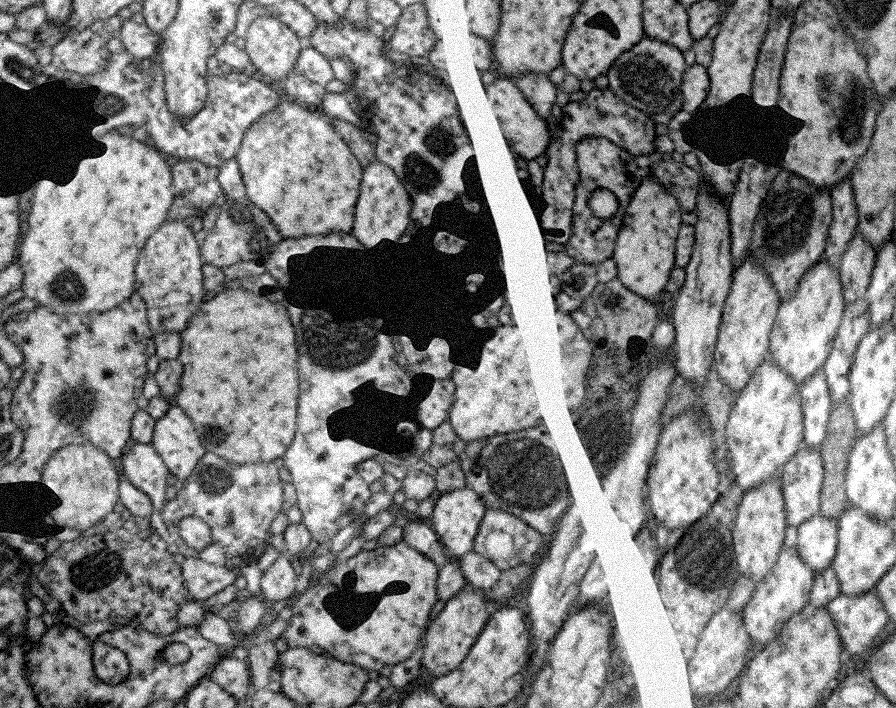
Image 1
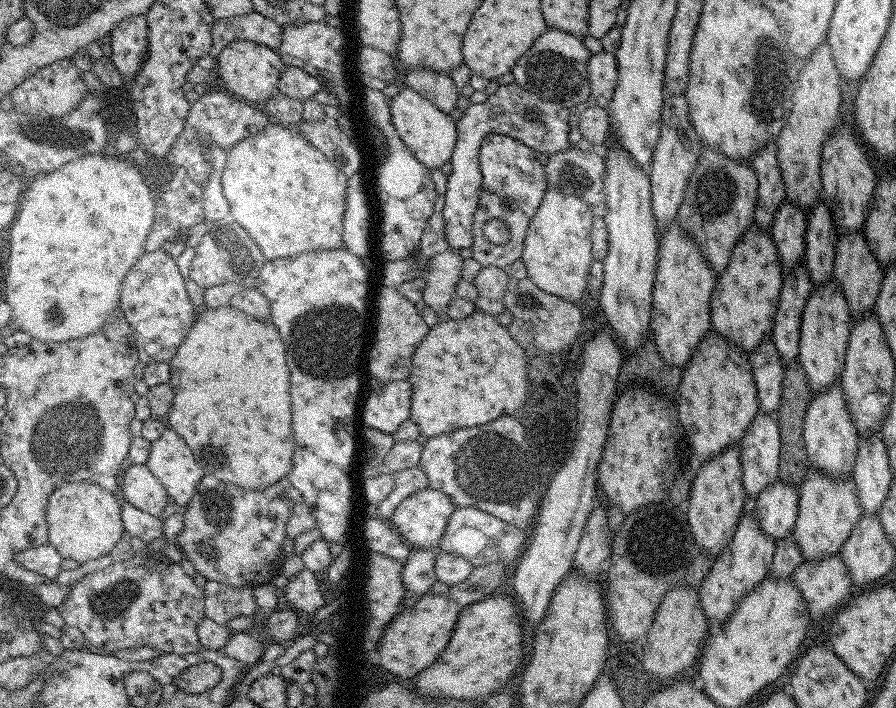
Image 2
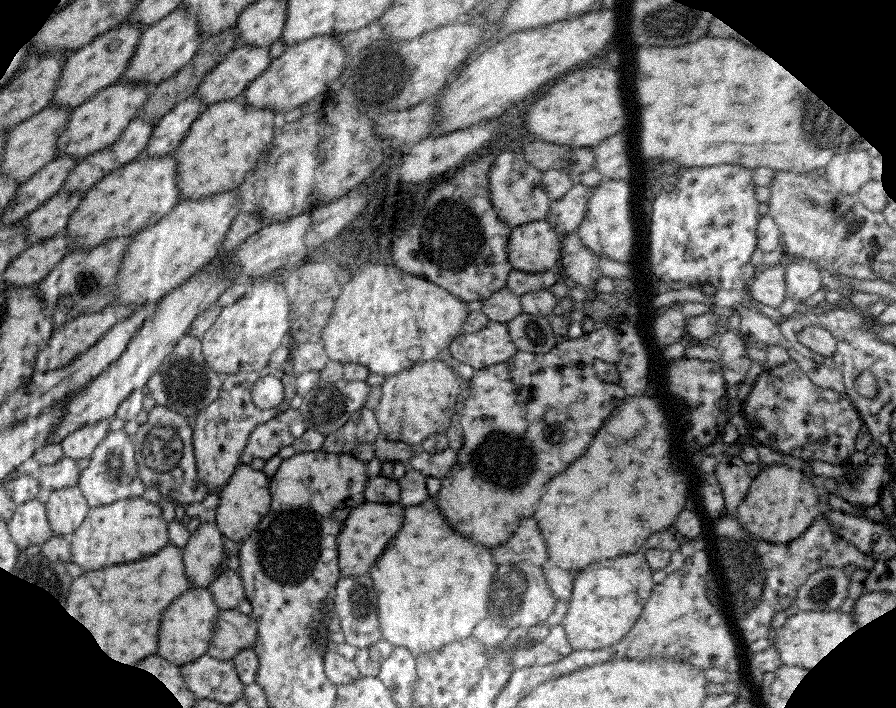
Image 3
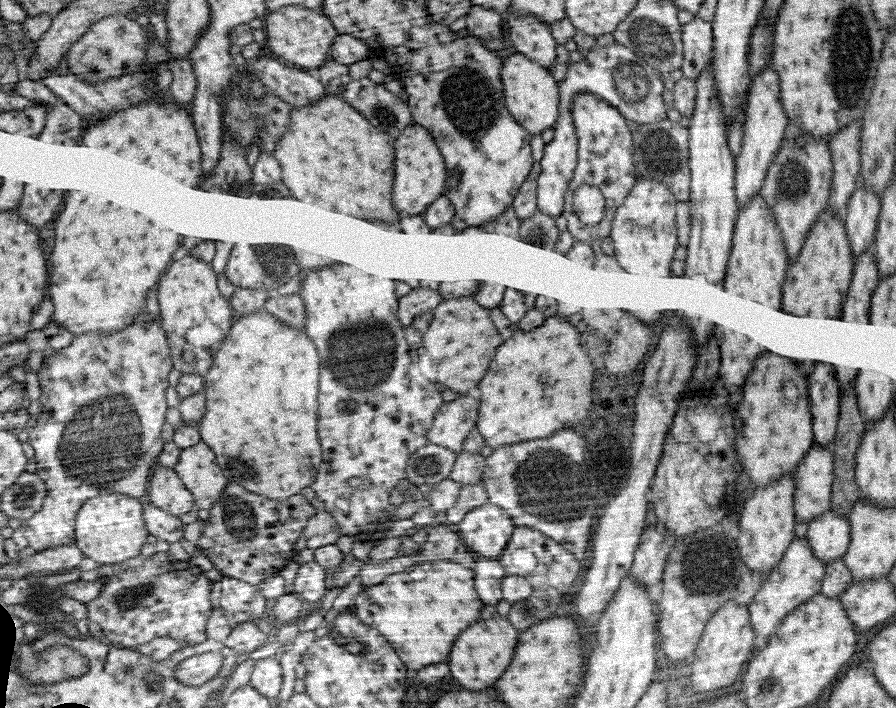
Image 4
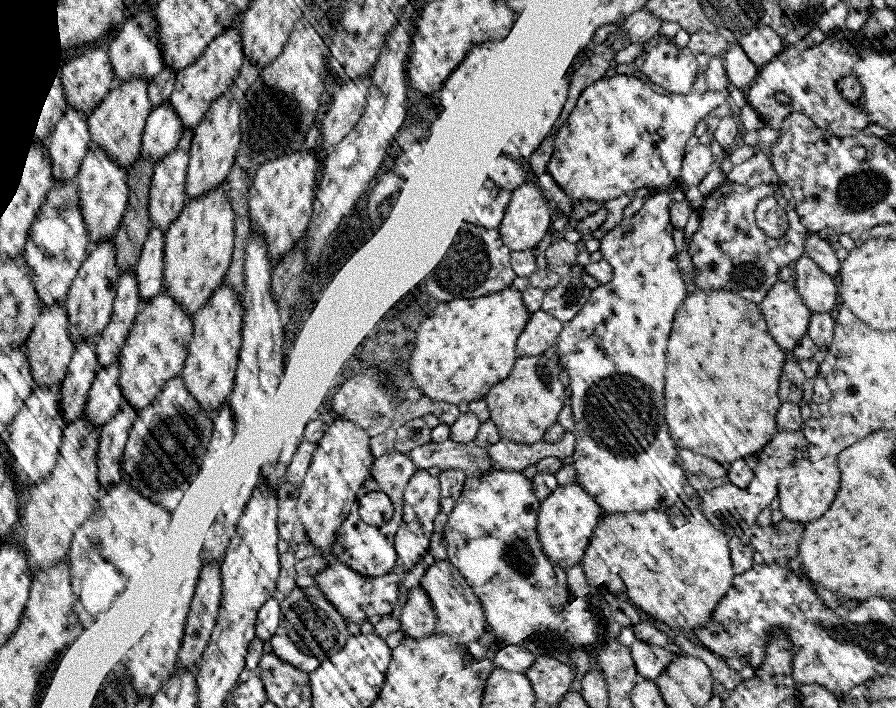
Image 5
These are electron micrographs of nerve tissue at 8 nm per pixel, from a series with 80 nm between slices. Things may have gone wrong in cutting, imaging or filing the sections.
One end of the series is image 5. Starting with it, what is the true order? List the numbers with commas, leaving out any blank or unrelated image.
5, 1, 2, 4, 3

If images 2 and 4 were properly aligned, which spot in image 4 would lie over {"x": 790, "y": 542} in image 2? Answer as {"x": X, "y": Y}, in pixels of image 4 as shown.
{"x": 836, "y": 574}

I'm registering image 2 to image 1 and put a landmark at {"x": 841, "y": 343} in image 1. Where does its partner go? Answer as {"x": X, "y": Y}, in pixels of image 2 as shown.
{"x": 783, "y": 320}

